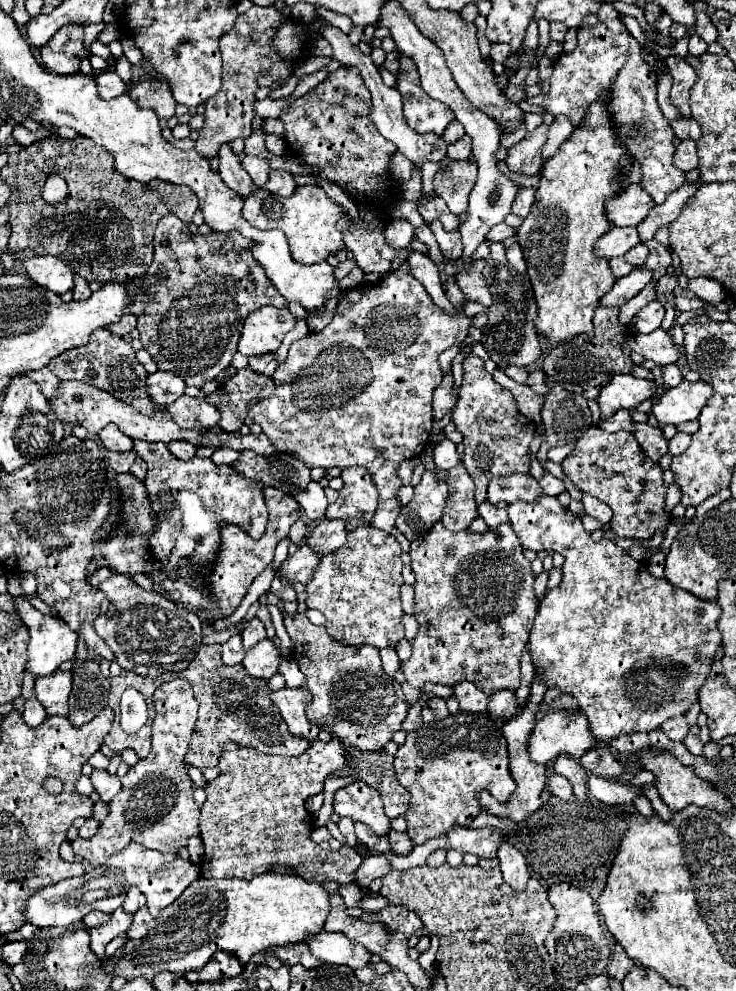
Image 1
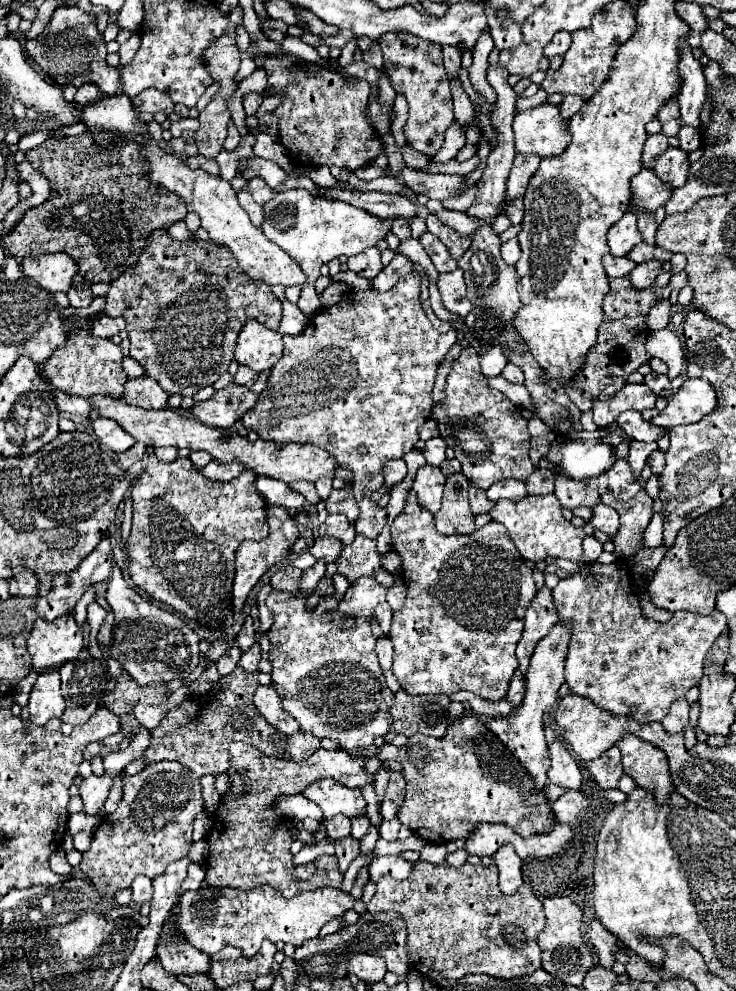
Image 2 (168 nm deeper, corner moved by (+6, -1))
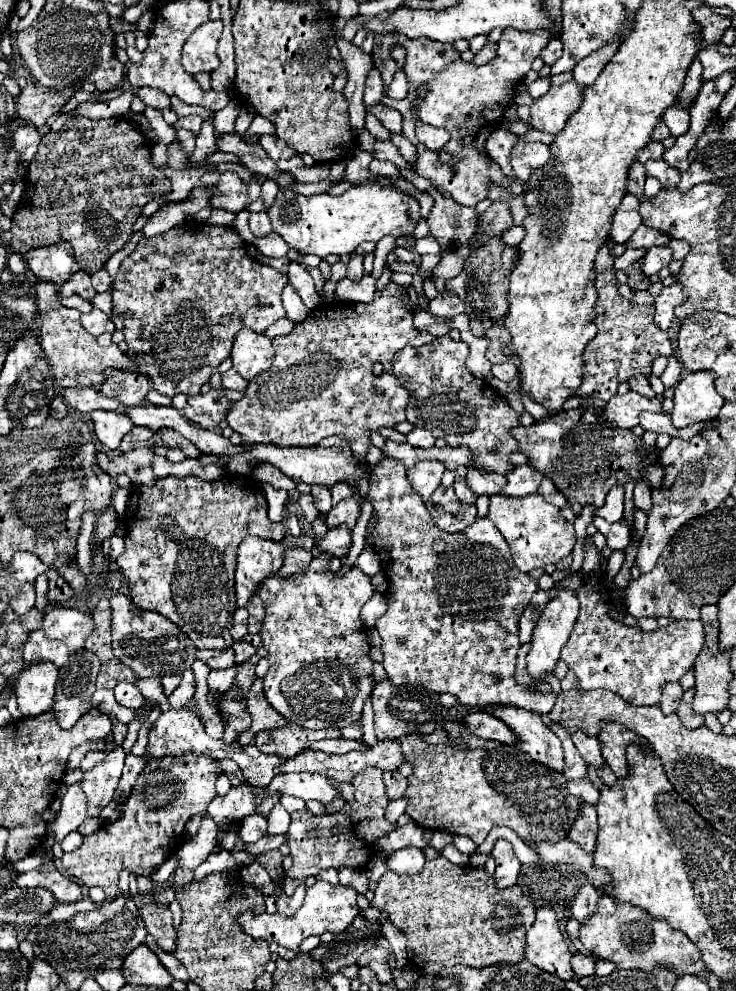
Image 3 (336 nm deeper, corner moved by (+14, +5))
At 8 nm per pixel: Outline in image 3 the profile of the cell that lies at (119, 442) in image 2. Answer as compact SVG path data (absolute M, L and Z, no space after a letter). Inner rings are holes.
M94 410L92 422L94 422L98 440L110 450L116 450L120 446L120 440L134 428L134 422L126 414L120 414L120 412Z

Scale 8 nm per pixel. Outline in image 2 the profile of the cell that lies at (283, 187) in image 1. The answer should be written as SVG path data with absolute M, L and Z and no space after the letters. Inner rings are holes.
M256 176L256 178L252 178L252 180L248 180L248 184L246 184L246 188L252 192L252 196L254 196L254 200L262 206L262 204L266 204L268 200L272 200L274 196L276 196L276 192L260 178L260 176Z

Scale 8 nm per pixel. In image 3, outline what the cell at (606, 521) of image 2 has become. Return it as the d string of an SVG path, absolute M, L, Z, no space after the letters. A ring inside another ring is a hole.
M594 518L594 526L606 538L610 550L626 550L628 548L628 544L630 544L630 528L628 528L628 524L624 524L624 520L610 524L604 518Z

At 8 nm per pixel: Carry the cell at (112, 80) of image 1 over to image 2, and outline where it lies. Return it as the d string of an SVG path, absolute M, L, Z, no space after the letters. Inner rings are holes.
M84 84L84 86L80 86L76 96L74 96L74 100L78 104L92 104L98 98L100 98L100 88L96 84Z

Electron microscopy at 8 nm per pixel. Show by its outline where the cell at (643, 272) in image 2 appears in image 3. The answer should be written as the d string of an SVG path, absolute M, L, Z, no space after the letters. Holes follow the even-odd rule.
M656 246L656 248L650 248L644 256L644 274L646 276L654 276L658 274L664 266L668 266L672 262L672 250L668 246Z

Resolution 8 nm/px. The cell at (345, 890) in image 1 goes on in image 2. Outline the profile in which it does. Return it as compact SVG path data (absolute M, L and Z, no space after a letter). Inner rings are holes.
M262 884L258 888L252 890L238 890L238 888L198 888L198 890L188 890L180 896L180 904L178 904L178 912L170 916L176 932L180 936L184 936L184 940L188 944L192 944L196 950L204 952L206 956L214 956L216 952L220 952L224 946L236 946L244 952L244 956L254 956L260 950L262 940L270 940L272 944L276 942L284 942L284 944L292 944L292 946L300 946L304 940L310 938L318 938L320 928L334 916L342 916L346 914L350 908L354 906L354 898L348 892L342 892L340 888L316 888L312 892L302 892L296 894L292 898L286 898L284 894L280 894L278 890L274 890L268 884Z

